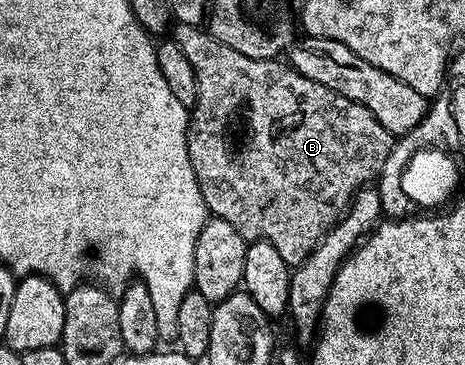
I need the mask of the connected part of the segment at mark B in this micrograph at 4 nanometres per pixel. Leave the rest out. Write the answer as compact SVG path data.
M175 22L173 40L197 72L197 100L187 123L187 151L208 211L229 220L248 243L273 244L288 266L301 265L327 229L342 218L355 193L378 179L393 135L377 124L377 116L369 108L301 76L286 61L241 56L211 37L202 25Z

